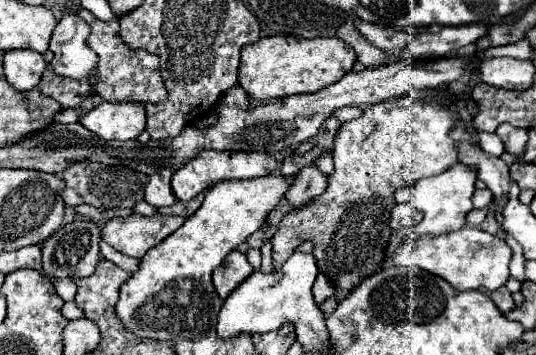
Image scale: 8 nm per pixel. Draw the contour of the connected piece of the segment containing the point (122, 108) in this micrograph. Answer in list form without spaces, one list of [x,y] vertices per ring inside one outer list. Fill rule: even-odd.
[[[103,102],[89,110],[81,124],[103,140],[131,140],[145,130],[145,106],[139,102]]]

